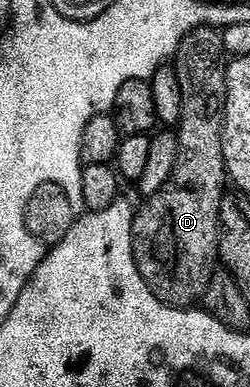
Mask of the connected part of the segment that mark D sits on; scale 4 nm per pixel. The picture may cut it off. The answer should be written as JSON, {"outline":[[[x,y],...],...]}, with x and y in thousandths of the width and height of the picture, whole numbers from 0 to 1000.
{"outline":[[[800,67],[792,78],[768,78],[752,93],[716,114],[700,142],[700,178],[708,204],[716,207],[716,227],[724,230],[724,323],[704,339],[708,375],[724,380],[716,403],[708,406],[708,432],[692,447],[692,470],[628,504],[624,512],[592,514],[576,527],[580,535],[560,535],[556,550],[532,568],[532,659],[548,674],[548,690],[564,711],[580,716],[580,731],[612,749],[612,762],[640,770],[644,778],[672,791],[712,796],[756,796],[776,786],[800,783],[820,767],[828,744],[844,734],[852,711],[876,698],[876,638],[884,633],[884,519],[908,509],[908,442],[900,437],[900,406],[892,403],[892,341],[900,339],[900,282],[908,279],[908,196],[900,189],[916,183],[916,160],[908,158],[908,132],[900,124],[900,103],[880,75],[848,67]]]}

